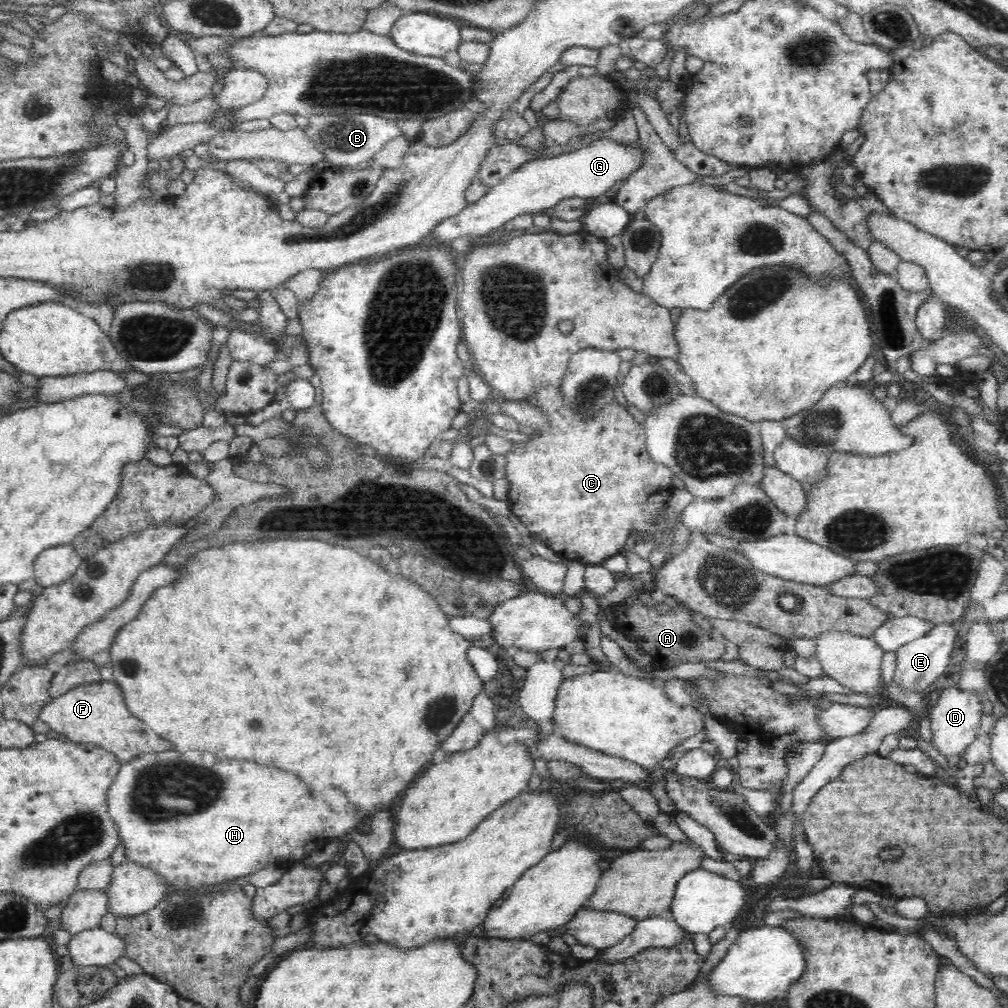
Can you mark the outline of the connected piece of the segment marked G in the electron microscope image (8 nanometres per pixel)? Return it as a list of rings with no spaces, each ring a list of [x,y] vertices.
[[[612,139],[590,142],[569,153],[557,157],[546,157],[546,162],[530,162],[526,170],[509,174],[502,186],[494,186],[474,204],[468,204],[462,212],[446,218],[425,240],[452,242],[455,238],[488,235],[521,214],[540,214],[556,206],[562,199],[580,197],[583,199],[602,196],[616,182],[628,178],[641,165],[641,146],[622,145]]]

